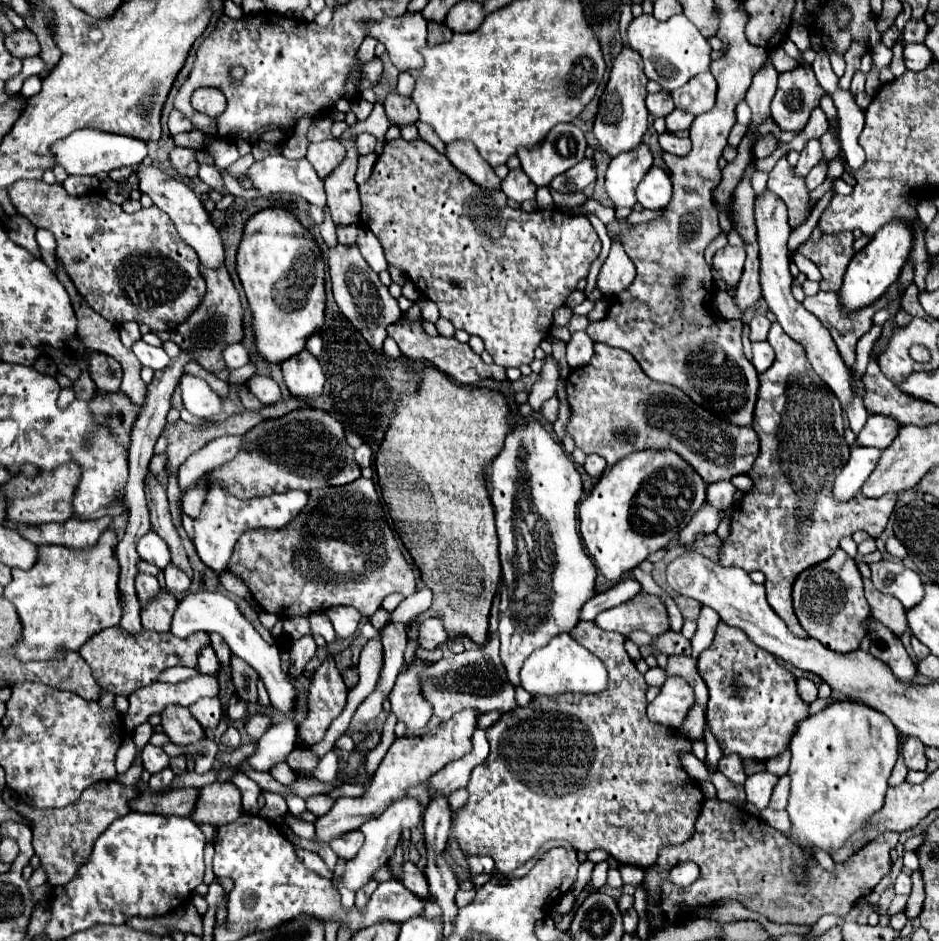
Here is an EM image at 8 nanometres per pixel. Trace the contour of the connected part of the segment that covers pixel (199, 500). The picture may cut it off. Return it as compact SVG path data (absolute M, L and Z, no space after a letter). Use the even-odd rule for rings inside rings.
M199 481L199 483L197 483L193 489L189 489L189 491L185 493L185 499L183 499L183 513L191 515L193 519L199 515L201 505L203 505L203 501L205 501L207 485L209 485L209 483Z

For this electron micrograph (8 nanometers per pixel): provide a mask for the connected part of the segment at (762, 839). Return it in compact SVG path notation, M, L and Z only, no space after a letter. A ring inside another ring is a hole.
M707 799L703 803L701 815L695 823L695 833L689 841L677 847L665 847L657 863L645 869L645 885L649 887L649 919L675 917L681 919L683 913L677 905L713 905L721 899L737 899L747 909L765 913L767 919L775 923L793 925L813 925L823 915L845 917L857 899L867 897L873 887L889 871L891 857L889 851L895 849L899 841L897 833L879 835L873 843L867 843L849 861L837 865L833 873L825 871L817 861L805 859L801 849L787 839L785 833L767 827L763 819L737 809L731 803L719 799ZM681 861L695 861L701 867L699 879L689 887L677 887L669 881L669 869ZM805 863L809 879L799 885L795 883L793 865Z

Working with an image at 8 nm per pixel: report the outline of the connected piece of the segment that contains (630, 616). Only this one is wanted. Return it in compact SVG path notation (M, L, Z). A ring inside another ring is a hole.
M639 593L635 603L621 603L597 615L595 623L603 631L615 631L621 635L629 635L633 629L647 631L651 635L661 635L669 629L669 619L663 603L647 593Z

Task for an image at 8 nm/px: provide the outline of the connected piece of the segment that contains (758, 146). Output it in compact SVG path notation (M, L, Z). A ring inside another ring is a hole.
M763 135L763 137L757 139L757 143L755 143L755 147L753 147L753 155L755 155L757 159L761 159L761 157L771 155L775 149L777 149L777 139L775 139L773 135Z

